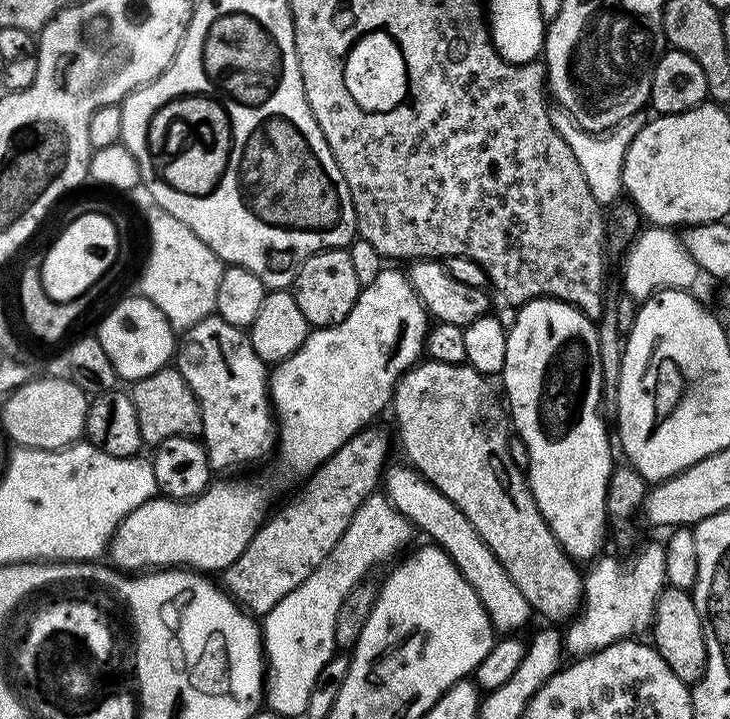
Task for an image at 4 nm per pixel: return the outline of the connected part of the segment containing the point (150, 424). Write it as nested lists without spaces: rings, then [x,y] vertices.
[[[165,366],[159,372],[135,381],[131,388],[130,399],[138,414],[138,426],[145,445],[155,446],[161,444],[166,438],[175,436],[191,436],[193,438],[200,436],[202,430],[200,407],[190,386],[175,367]]]

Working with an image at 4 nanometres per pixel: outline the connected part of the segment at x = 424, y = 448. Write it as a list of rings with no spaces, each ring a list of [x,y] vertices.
[[[427,362],[417,368],[409,367],[400,377],[394,393],[396,424],[400,427],[400,440],[409,456],[411,467],[435,486],[478,530],[482,542],[490,546],[494,558],[502,562],[506,574],[514,578],[514,586],[522,590],[533,613],[545,616],[545,621],[568,622],[581,611],[584,576],[579,572],[577,561],[564,552],[564,547],[554,538],[550,526],[542,518],[538,506],[528,488],[528,477],[516,465],[508,449],[510,424],[502,407],[501,397],[492,389],[493,381],[483,376],[467,363],[444,364]]]

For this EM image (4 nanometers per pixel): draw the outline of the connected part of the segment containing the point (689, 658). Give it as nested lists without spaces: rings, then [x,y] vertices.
[[[665,587],[656,601],[654,619],[650,625],[651,643],[662,654],[666,666],[682,678],[682,682],[695,686],[704,676],[708,661],[708,642],[704,631],[704,620],[698,614],[698,606],[692,600],[691,591],[683,588]]]

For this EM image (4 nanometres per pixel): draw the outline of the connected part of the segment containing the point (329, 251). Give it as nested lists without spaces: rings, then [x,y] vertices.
[[[325,248],[300,265],[294,281],[294,295],[298,310],[302,310],[308,325],[313,329],[331,328],[350,314],[354,302],[360,297],[361,287],[350,254],[343,248]]]

